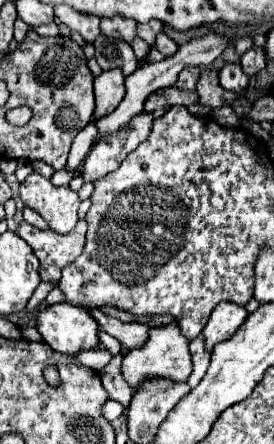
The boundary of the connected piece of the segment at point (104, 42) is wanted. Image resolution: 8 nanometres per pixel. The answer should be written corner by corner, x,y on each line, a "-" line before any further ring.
100,33
92,45
96,49
96,61
104,71
114,67
120,67
124,75
130,75
136,71
138,59
126,41
106,37
104,33

